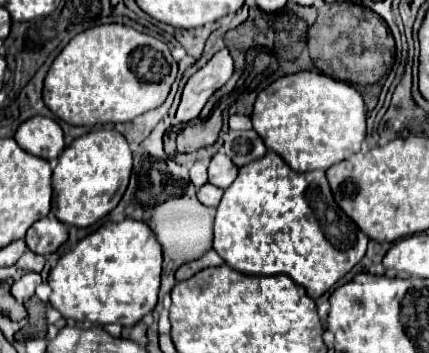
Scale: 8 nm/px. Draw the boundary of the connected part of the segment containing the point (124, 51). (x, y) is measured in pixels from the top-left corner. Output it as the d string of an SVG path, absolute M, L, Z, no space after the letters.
M119 23L97 25L79 33L57 55L45 77L43 101L69 125L123 123L165 103L175 75L177 63L169 47L155 37Z

